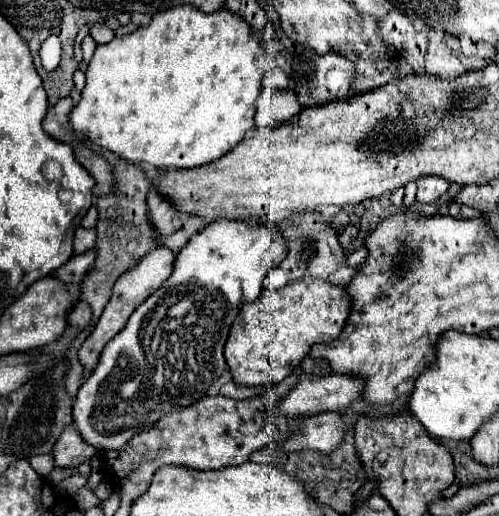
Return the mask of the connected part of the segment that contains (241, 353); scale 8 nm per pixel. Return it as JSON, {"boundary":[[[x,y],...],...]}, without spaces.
{"boundary":[[[301,278],[279,290],[263,290],[255,302],[243,304],[225,342],[225,362],[239,386],[279,384],[297,370],[313,344],[335,340],[351,310],[343,288],[317,278]]]}

